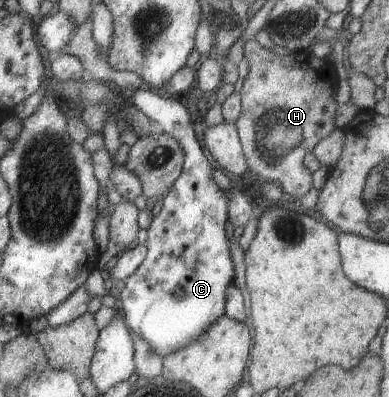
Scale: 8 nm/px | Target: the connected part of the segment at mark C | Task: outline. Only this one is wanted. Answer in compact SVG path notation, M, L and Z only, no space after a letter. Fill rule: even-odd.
M154 88L151 91L140 89L133 93L132 97L136 106L140 110L143 110L153 121L157 122L163 131L174 135L184 145L187 152L186 170L184 171L183 177L179 178L179 181L175 184L174 190L164 198L161 205L158 207L151 229L148 230L149 240L147 245L150 249L149 257L145 260L143 266L127 280L126 288L123 292L118 294L123 302L124 309L122 314L125 315L130 330L138 333L142 338L145 338L160 356L167 358L182 349L188 348L195 342L198 342L200 337L203 337L203 334L206 334L220 319L228 315L228 291L235 283L235 278L237 278L237 268L235 268L235 262L233 262L233 252L231 252L231 244L229 244L229 236L227 236L227 234L229 234L229 232L227 232L227 222L231 221L230 196L228 191L223 190L223 188L217 184L217 180L215 180L213 164L211 164L211 160L207 158L207 154L205 154L203 146L201 146L201 140L197 138L195 122L193 122L193 116L191 116L189 108L187 108L183 102L179 102L179 100L166 95L162 91L155 90Z

